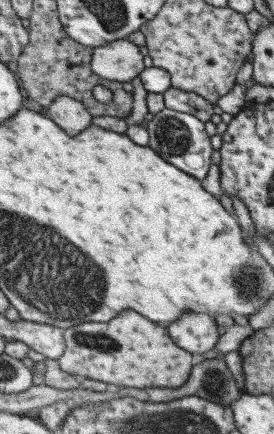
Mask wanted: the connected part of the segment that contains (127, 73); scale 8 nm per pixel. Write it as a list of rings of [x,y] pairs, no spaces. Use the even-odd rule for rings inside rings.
[[[126,38],[93,47],[92,73],[107,81],[129,82],[144,69],[139,47]]]

